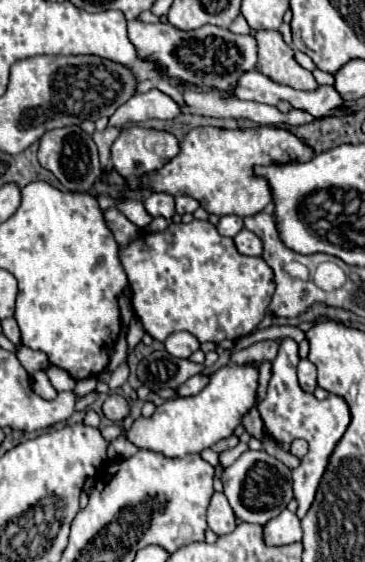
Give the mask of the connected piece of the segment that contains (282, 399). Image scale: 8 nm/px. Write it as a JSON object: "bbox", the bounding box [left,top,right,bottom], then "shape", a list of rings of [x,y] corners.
{"bbox":[257,338,349,518],"shape":[[[283,338],[279,344],[279,354],[271,362],[271,380],[267,386],[267,396],[261,404],[257,404],[257,410],[263,420],[263,432],[275,444],[293,442],[295,438],[305,438],[309,448],[307,454],[301,458],[301,466],[297,466],[293,476],[293,494],[299,504],[297,518],[303,518],[314,502],[317,486],[321,482],[321,476],[325,472],[327,460],[337,444],[337,440],[343,436],[345,428],[349,426],[349,406],[343,398],[329,394],[325,400],[317,400],[313,394],[303,392],[297,382],[295,366],[299,364],[299,344],[291,338]]]}

